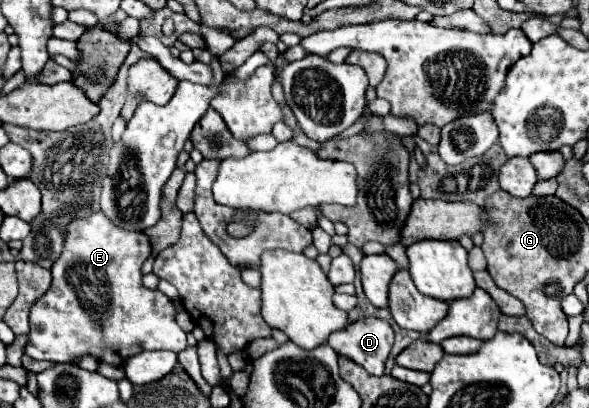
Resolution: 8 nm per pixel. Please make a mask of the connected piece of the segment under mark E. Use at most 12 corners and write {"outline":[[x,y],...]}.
{"outline":[[72,220],[24,354],[182,352],[144,232]]}

